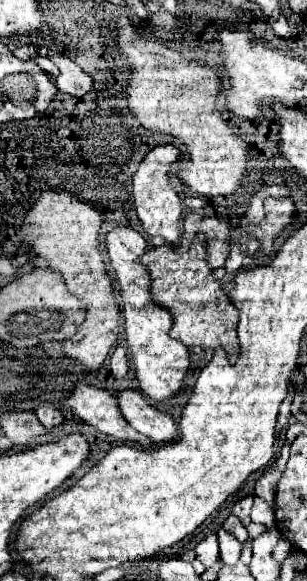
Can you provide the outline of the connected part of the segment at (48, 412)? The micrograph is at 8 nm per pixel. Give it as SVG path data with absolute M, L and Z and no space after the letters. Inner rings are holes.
M40 402L38 408L36 408L36 416L46 428L54 428L54 426L64 422L62 412L58 408L54 408L50 402Z

